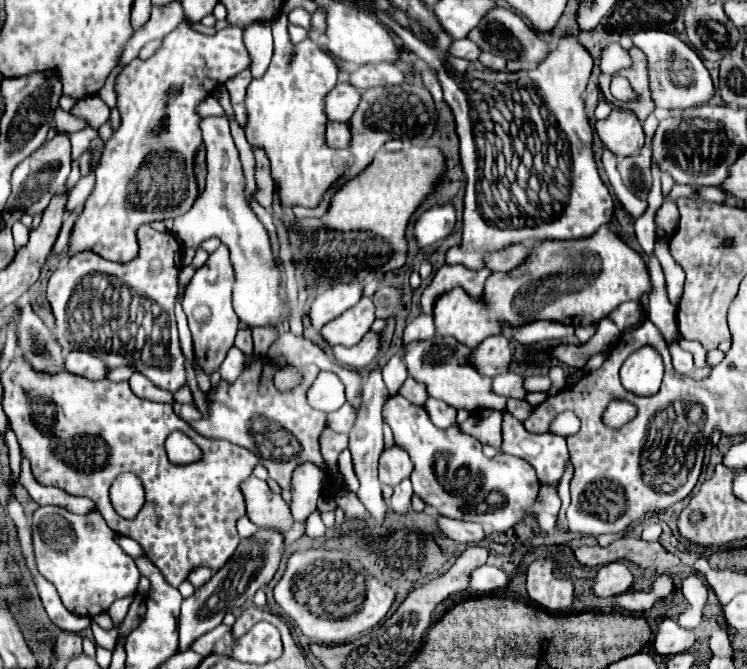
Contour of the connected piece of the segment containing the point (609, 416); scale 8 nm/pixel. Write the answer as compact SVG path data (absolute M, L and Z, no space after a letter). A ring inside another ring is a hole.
M614 400L604 412L604 424L608 424L610 428L620 428L620 424L628 424L632 416L636 416L636 406L632 402Z

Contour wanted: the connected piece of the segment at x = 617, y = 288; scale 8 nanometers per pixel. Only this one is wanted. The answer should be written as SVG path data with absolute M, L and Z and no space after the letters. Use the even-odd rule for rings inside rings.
M602 226L592 236L576 240L576 244L564 244L564 252L560 252L556 260L552 260L550 240L530 248L524 262L514 270L504 274L492 272L486 280L486 306L472 300L462 290L452 290L446 296L440 296L434 306L434 324L440 336L454 336L468 348L476 348L480 340L500 332L498 320L506 320L512 326L532 320L554 320L570 326L584 326L600 322L626 300L640 302L642 296L650 292L652 284L644 258L624 244L612 230ZM596 254L600 256L598 270ZM584 260L592 260L592 272L576 268L576 264L584 264ZM552 276L556 276L556 296L552 296Z

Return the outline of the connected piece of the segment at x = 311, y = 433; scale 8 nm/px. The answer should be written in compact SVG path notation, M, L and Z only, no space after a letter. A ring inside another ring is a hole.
M254 356L246 362L244 370L234 382L220 380L218 386L212 386L206 394L206 414L200 418L200 434L228 440L236 446L256 452L270 478L276 480L282 488L290 488L294 468L306 460L322 466L326 474L322 486L330 488L330 478L318 450L318 436L326 426L326 414L312 410L306 402L306 390L320 370L316 366L300 366L300 382L292 390L280 392L274 386L274 374L282 368L282 364L270 358Z

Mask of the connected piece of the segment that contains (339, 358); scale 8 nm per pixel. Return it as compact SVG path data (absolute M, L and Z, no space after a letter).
M368 332L356 346L352 348L344 348L344 346L334 346L332 354L336 358L336 362L344 364L344 366L352 366L356 370L368 366L376 354L380 350L380 338L374 332Z

